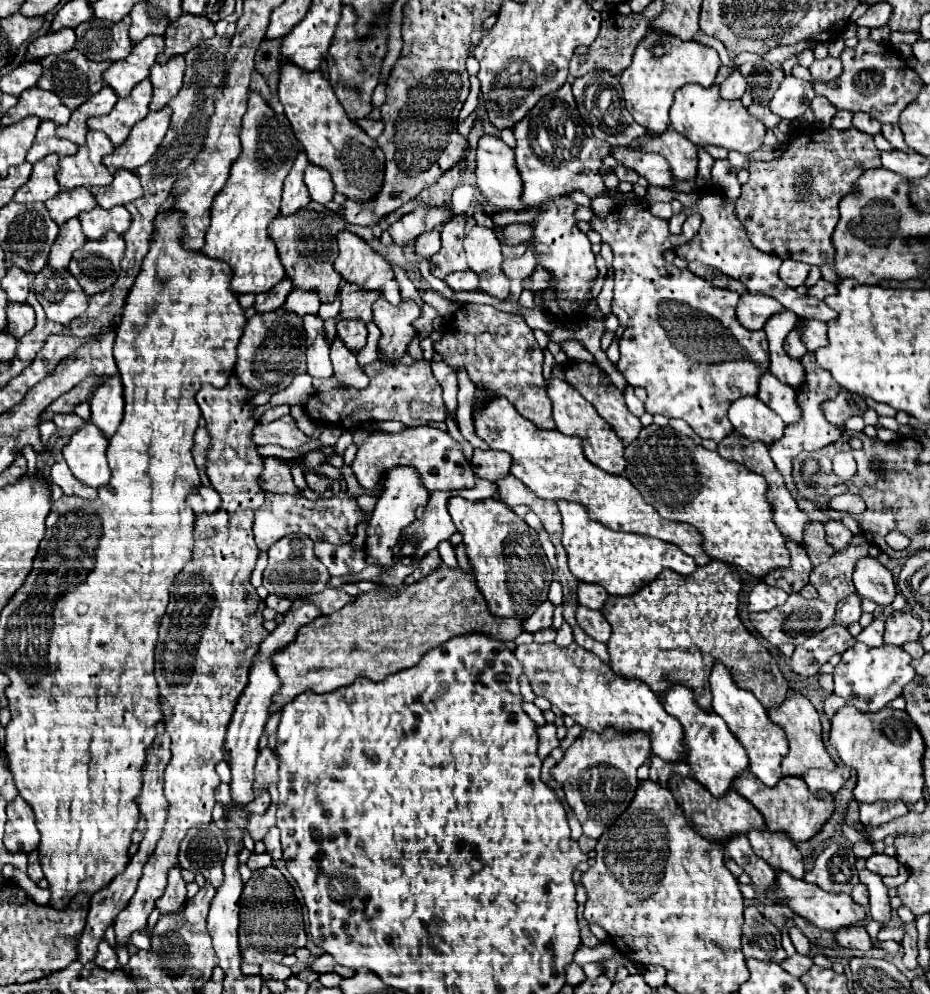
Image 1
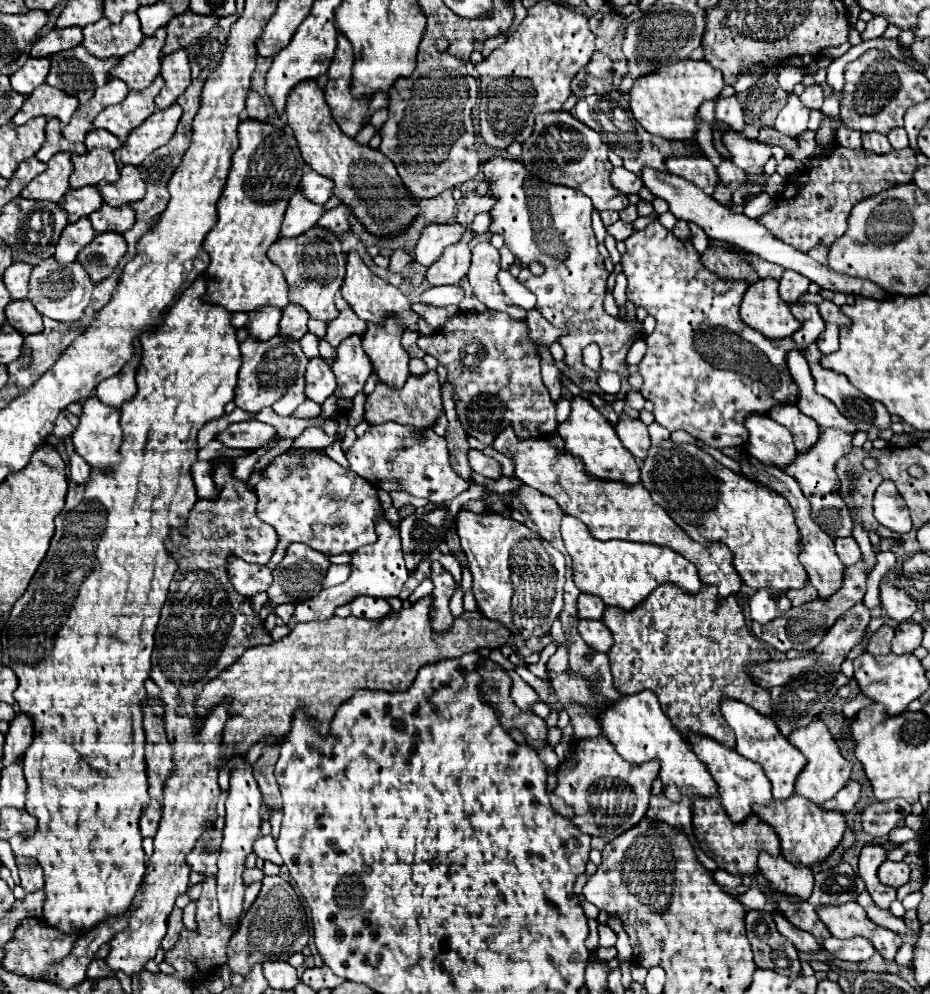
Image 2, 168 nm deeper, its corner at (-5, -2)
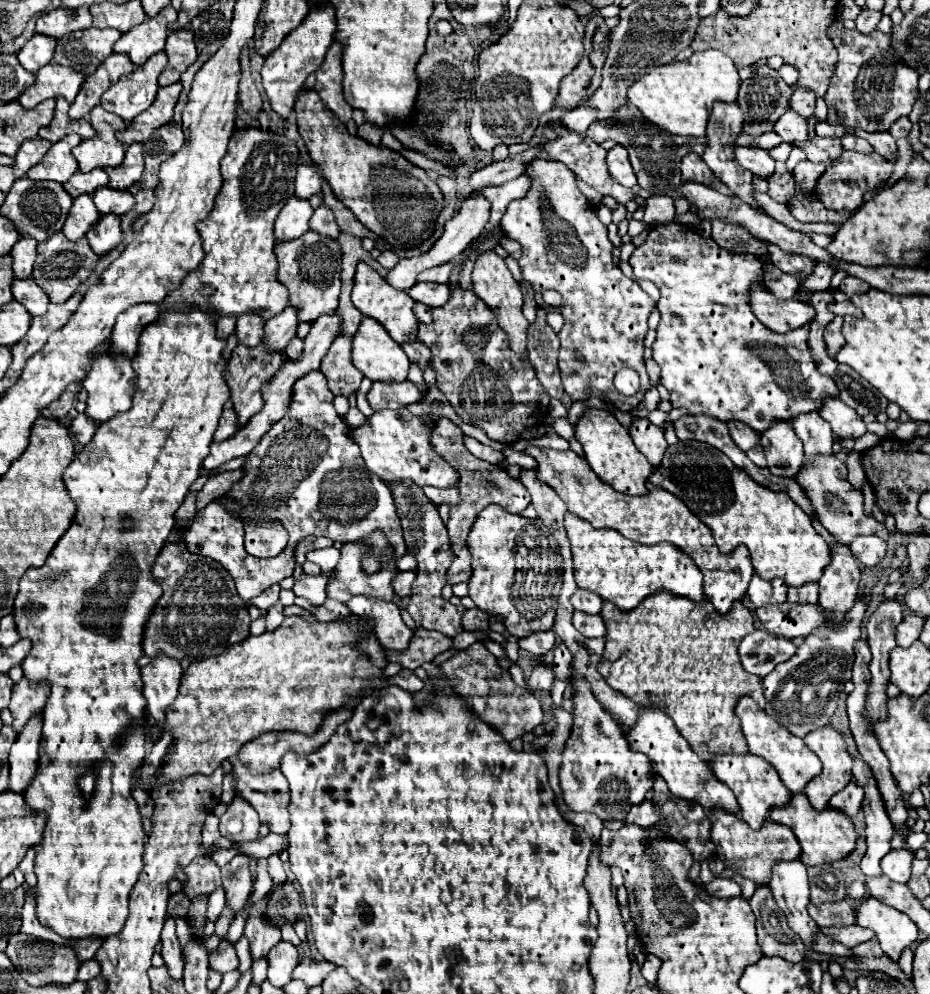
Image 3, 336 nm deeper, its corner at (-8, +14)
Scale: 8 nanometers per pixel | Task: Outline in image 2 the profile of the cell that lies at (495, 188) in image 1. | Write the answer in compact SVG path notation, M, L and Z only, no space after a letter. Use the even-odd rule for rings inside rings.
M495 156L491 160L487 160L483 164L483 176L489 182L489 192L495 198L495 206L489 210L491 216L491 226L489 232L493 234L501 234L505 238L505 246L515 254L517 260L521 260L521 274L519 274L519 282L529 288L535 298L537 298L537 310L557 328L567 328L569 334L563 334L559 338L559 344L565 348L565 362L571 366L569 372L565 374L569 380L573 380L581 390L585 392L597 392L601 398L605 400L617 400L621 398L621 392L617 396L605 394L599 386L597 386L597 374L589 374L589 376L577 376L577 374L585 374L585 372L577 372L577 368L581 368L581 350L595 342L601 348L601 368L603 370L613 370L621 376L621 388L629 388L627 382L627 370L625 370L625 356L627 350L631 346L631 342L635 338L641 336L641 324L637 320L633 320L631 324L627 324L623 318L611 318L605 310L603 310L603 298L605 298L605 286L607 286L607 276L609 272L603 266L603 258L597 250L597 240L591 228L591 212L593 212L593 204L589 202L589 198L583 192L577 192L573 188L561 188L557 184L545 184L545 182L535 182L531 172L525 170L525 166L519 160L511 160L511 158L501 158ZM531 262L539 262L545 272L541 276L535 276L529 270Z

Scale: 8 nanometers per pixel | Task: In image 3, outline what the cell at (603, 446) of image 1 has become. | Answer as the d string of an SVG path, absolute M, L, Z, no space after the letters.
M588 410L576 426L576 440L582 444L588 464L602 482L630 496L642 496L648 492L646 482L654 468L648 464L648 460L644 460L644 456L640 456L638 448L632 444L628 430L614 418L614 414L606 410Z

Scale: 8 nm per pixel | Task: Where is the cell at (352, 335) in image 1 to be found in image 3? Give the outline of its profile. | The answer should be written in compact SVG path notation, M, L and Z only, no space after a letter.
M338 336L320 364L320 372L326 376L328 388L334 396L354 394L364 378L360 376L360 372L356 372L356 368L352 368L350 350L352 340L348 340L346 336Z

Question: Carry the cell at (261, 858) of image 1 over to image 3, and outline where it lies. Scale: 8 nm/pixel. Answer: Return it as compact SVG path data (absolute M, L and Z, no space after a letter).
M238 854L232 862L228 862L222 868L222 886L226 890L226 904L232 906L234 914L238 914L252 890L250 870L248 870L250 858L246 854Z

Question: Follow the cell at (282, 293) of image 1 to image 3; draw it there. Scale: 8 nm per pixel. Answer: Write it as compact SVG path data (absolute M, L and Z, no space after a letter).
M244 314L236 320L234 334L238 338L238 344L244 344L248 348L258 346L262 342L262 336L264 336L264 320L260 320L260 316Z

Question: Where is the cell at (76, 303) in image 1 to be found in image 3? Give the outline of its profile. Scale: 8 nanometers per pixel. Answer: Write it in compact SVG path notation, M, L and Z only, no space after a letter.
M58 232L52 238L48 238L46 242L38 244L38 258L34 264L32 278L48 294L50 302L64 304L78 290L82 280L94 270L96 262L98 262L98 256L92 252L86 238L70 242L70 240L66 240L66 236L62 232Z

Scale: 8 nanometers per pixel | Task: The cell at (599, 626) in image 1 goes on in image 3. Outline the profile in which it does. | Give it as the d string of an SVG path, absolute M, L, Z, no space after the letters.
M574 612L574 618L572 618L572 624L574 628L584 634L586 638L600 638L606 634L606 626L604 626L604 620L600 614L596 616L588 616L584 612Z

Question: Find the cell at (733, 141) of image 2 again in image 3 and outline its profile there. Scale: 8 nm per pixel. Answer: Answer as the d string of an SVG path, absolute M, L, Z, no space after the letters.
M736 148L736 162L750 170L754 176L768 180L774 174L774 160L770 158L770 154L766 150L760 148Z

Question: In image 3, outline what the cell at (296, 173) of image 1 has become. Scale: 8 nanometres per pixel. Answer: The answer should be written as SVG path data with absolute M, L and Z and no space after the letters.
M292 196L280 210L280 216L276 218L274 224L276 242L290 242L308 232L308 220L312 212L314 210L310 208L308 200L296 200L296 196Z

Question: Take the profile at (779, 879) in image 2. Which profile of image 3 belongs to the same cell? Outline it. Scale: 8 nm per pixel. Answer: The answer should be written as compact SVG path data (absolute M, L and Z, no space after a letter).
M800 860L776 864L768 886L772 888L776 904L786 914L788 926L810 948L814 944L814 936L818 934L818 926L808 914L810 886L806 866L800 864Z

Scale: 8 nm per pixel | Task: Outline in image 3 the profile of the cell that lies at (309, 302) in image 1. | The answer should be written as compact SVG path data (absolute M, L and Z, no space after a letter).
M286 308L280 316L274 316L272 320L268 320L264 324L264 338L262 344L266 346L266 350L272 352L282 352L286 348L286 344L290 342L290 338L296 336L296 308Z

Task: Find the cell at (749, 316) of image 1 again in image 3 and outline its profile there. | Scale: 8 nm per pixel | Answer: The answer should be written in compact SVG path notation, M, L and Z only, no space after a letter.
M754 284L750 294L752 294L750 304L752 304L754 314L772 332L790 332L794 328L800 328L800 326L812 322L816 316L816 310L806 302L800 302L796 298L776 300L764 288L764 284Z

